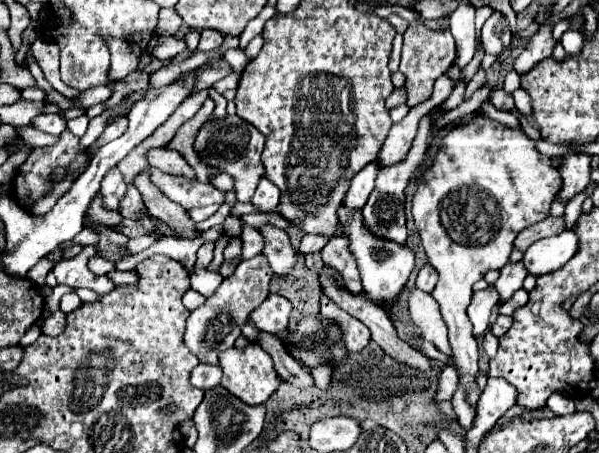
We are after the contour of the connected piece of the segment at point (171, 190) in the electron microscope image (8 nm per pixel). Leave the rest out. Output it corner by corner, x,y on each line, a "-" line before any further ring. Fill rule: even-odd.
149,167
153,183
175,203
179,203
185,209
191,207
203,207
203,205
221,205
225,203
225,195
217,191
211,183
201,183
199,179
185,179
185,177
173,177
165,175
159,169

